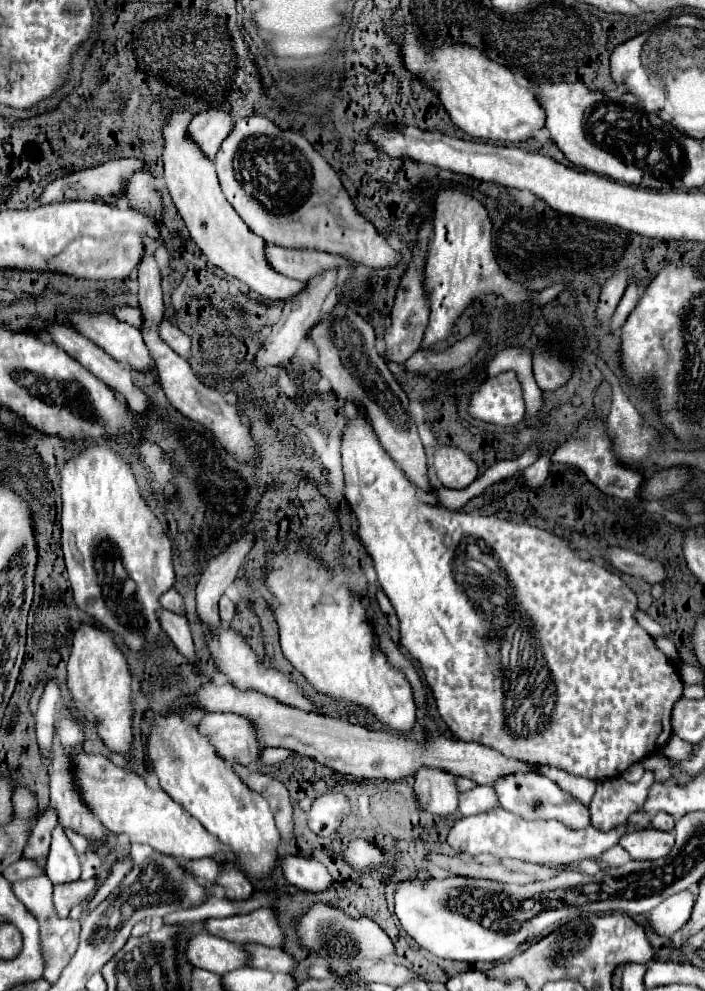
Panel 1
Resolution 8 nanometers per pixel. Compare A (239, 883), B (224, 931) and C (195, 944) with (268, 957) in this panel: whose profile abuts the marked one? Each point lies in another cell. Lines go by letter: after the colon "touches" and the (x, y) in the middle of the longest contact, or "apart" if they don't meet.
A: apart
B: touches (272, 946)
C: touches (250, 955)

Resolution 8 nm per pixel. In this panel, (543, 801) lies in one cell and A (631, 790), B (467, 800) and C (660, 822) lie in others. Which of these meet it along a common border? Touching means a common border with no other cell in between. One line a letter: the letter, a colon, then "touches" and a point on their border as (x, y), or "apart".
A: touches (589, 815)
B: touches (496, 796)
C: apart

